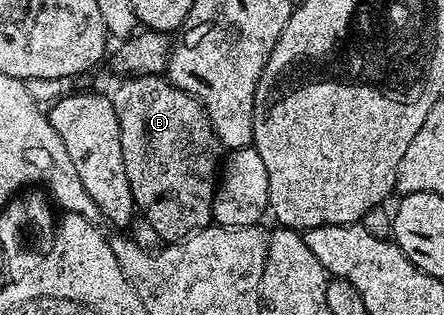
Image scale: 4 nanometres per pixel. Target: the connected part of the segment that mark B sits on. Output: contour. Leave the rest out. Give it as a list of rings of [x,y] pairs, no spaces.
[[[164,75],[134,76],[111,92],[115,114],[119,118],[119,142],[123,146],[123,166],[131,186],[136,211],[151,222],[162,242],[176,242],[214,223],[213,193],[219,183],[219,165],[223,160],[221,141],[217,139],[205,108],[191,94],[169,83]]]

